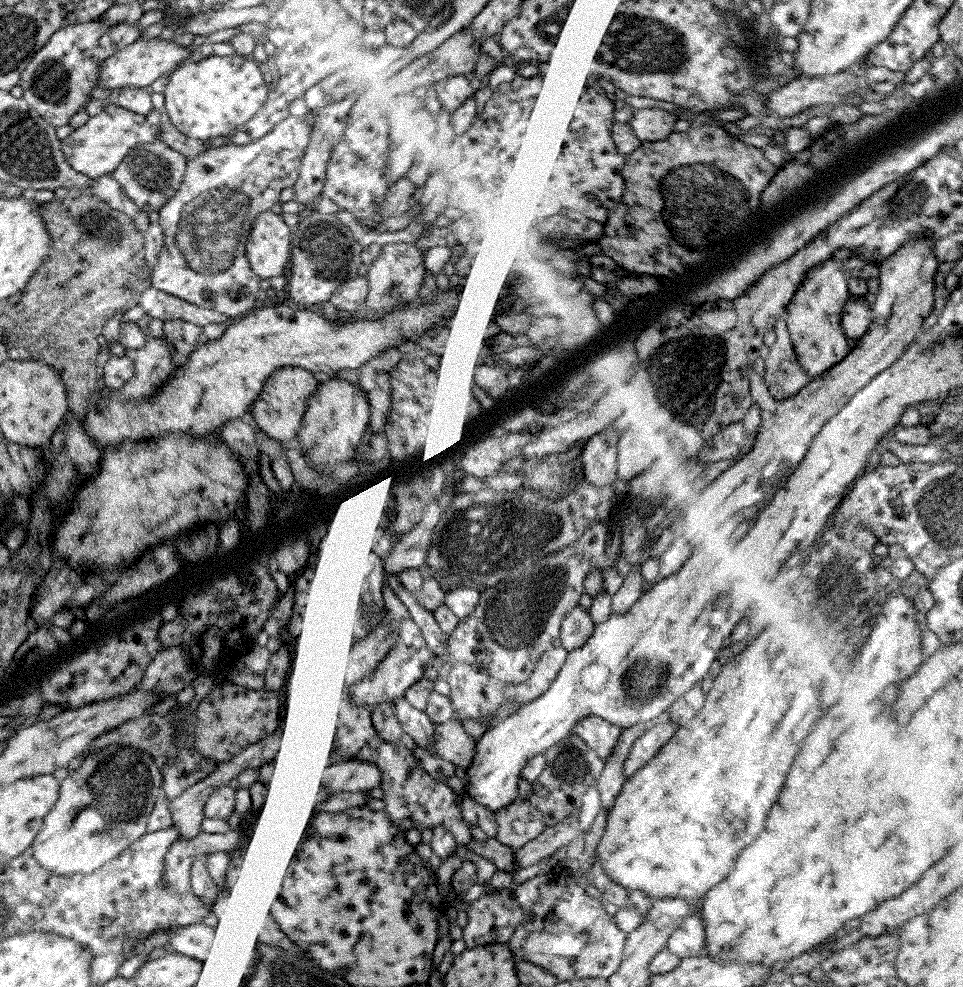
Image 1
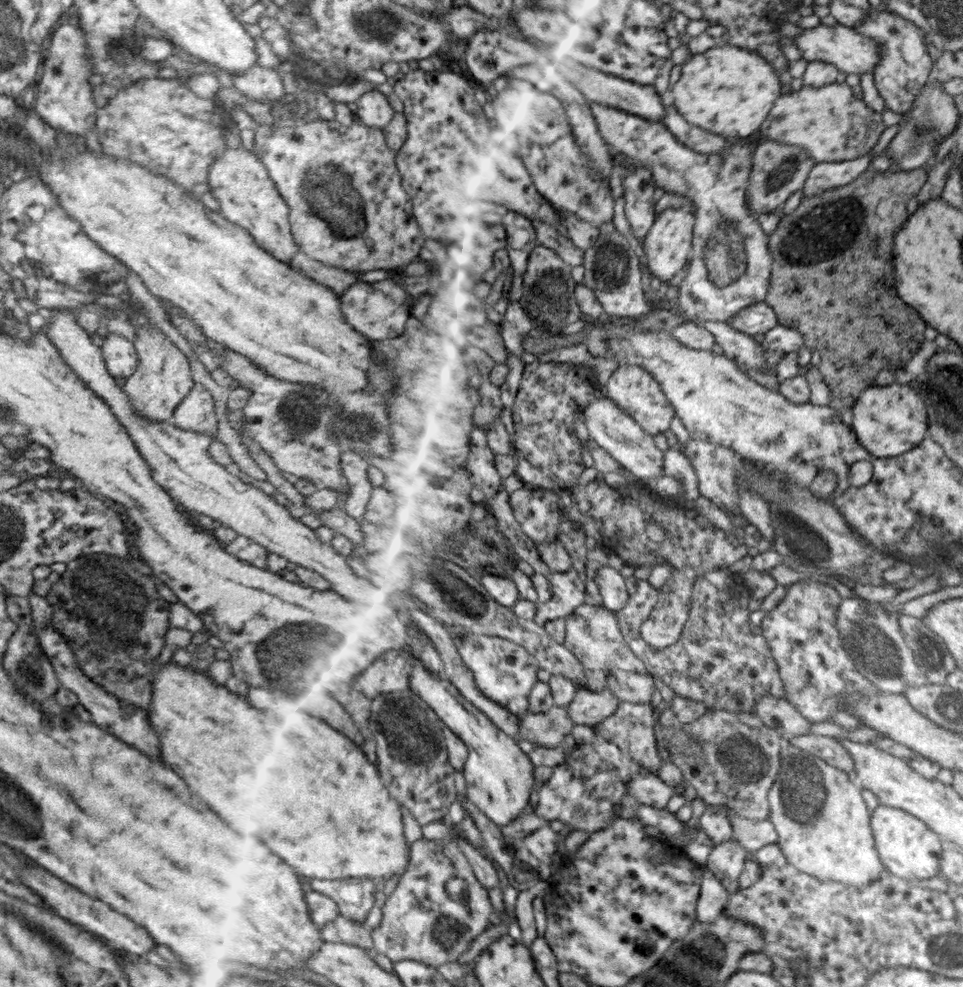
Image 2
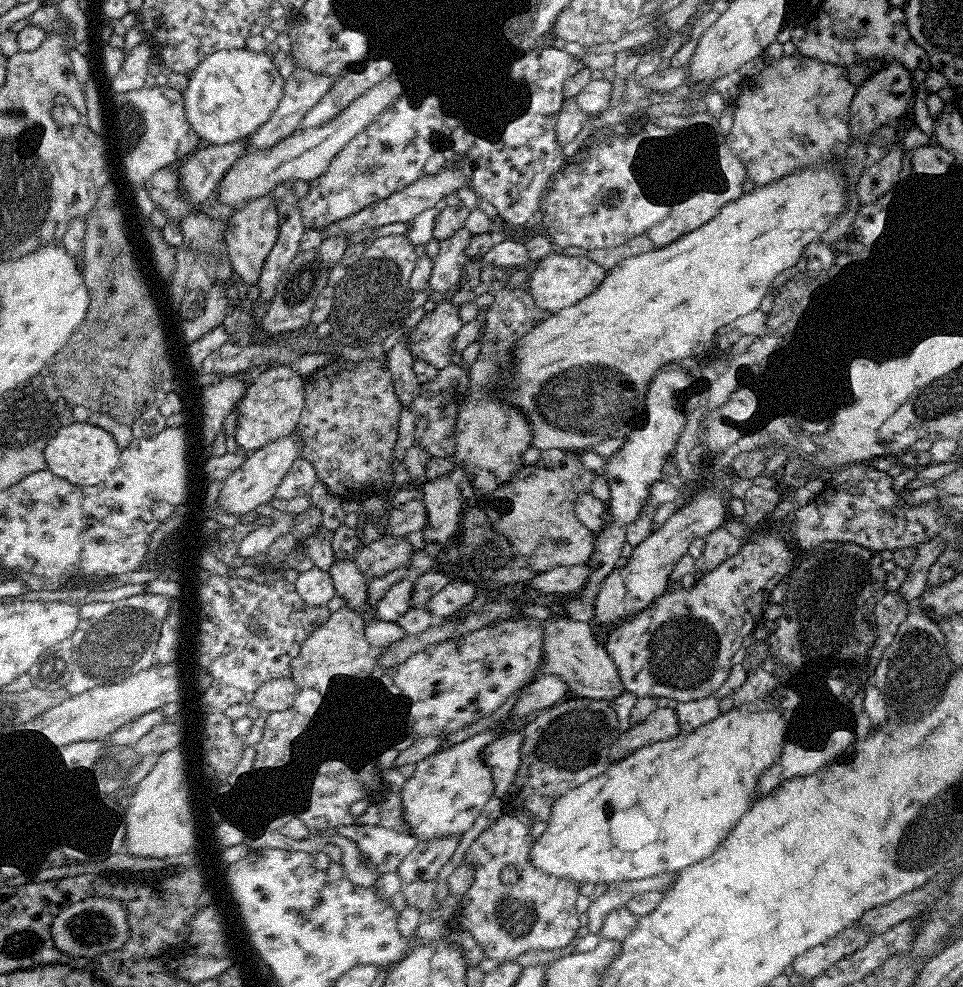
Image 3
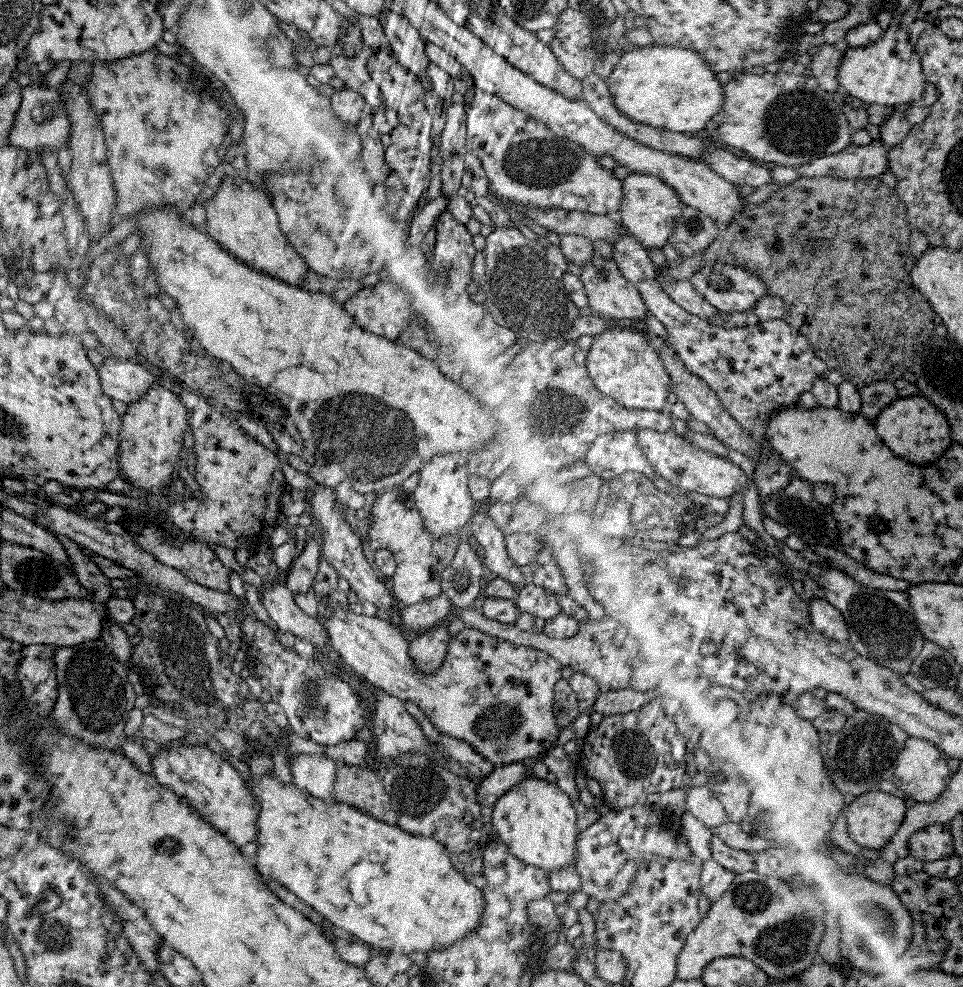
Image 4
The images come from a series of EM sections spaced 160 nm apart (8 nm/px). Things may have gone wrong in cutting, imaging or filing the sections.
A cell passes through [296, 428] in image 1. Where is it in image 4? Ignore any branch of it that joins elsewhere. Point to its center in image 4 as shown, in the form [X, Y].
[625, 369]

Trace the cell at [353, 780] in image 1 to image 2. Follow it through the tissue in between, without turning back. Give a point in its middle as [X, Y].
[647, 790]

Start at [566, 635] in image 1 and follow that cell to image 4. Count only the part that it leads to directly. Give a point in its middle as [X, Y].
[422, 617]

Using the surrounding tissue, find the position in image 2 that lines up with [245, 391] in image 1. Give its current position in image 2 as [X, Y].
[679, 400]

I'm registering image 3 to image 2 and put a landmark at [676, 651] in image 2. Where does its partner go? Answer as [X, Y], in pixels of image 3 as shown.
[245, 655]

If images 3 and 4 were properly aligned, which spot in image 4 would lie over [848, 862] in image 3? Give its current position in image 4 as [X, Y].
[133, 851]

